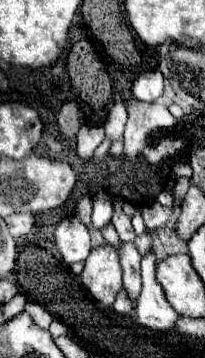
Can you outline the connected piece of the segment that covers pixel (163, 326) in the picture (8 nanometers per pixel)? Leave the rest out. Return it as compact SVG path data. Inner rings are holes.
M153 252L145 254L143 262L141 262L143 290L137 300L135 314L137 314L137 322L141 326L145 326L147 330L171 332L171 330L175 330L175 322L179 320L179 314L165 300L161 286L157 286L155 268L157 268L155 254Z

